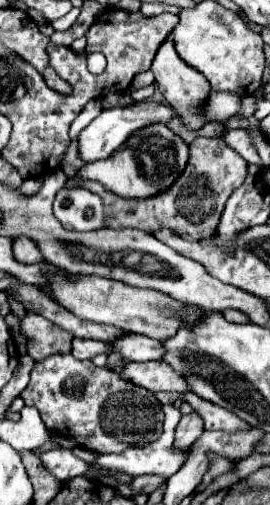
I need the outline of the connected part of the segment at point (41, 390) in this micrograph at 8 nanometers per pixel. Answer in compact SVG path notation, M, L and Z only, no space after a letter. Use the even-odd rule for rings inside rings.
M71 353L51 355L35 363L31 381L23 389L21 399L41 413L49 431L95 453L121 453L129 447L143 447L163 433L165 413L155 393L119 379L119 375L107 367L79 361Z

